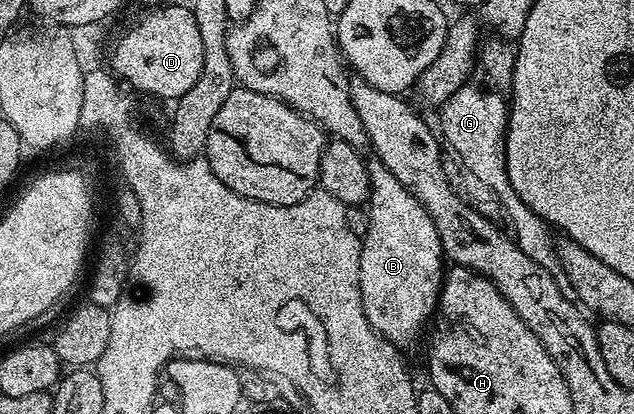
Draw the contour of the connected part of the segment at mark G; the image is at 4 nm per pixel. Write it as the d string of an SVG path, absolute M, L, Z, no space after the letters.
M467 83L454 91L439 106L441 129L439 132L442 134L443 144L447 148L449 145L460 156L460 161L468 168L469 175L478 184L484 185L480 187L492 194L502 213L504 209L509 223L512 224L510 233L517 247L526 255L530 255L530 259L534 259L534 263L546 267L546 271L550 271L550 275L554 275L554 283L558 283L558 291L562 291L566 295L566 299L576 301L574 287L570 287L570 279L566 279L566 271L562 271L562 263L558 263L554 239L548 235L550 226L538 215L534 215L534 211L530 211L530 207L526 207L526 203L522 203L522 199L518 199L514 187L510 187L510 179L506 171L506 155L504 154L509 102L491 88L483 88L479 89L474 83Z

